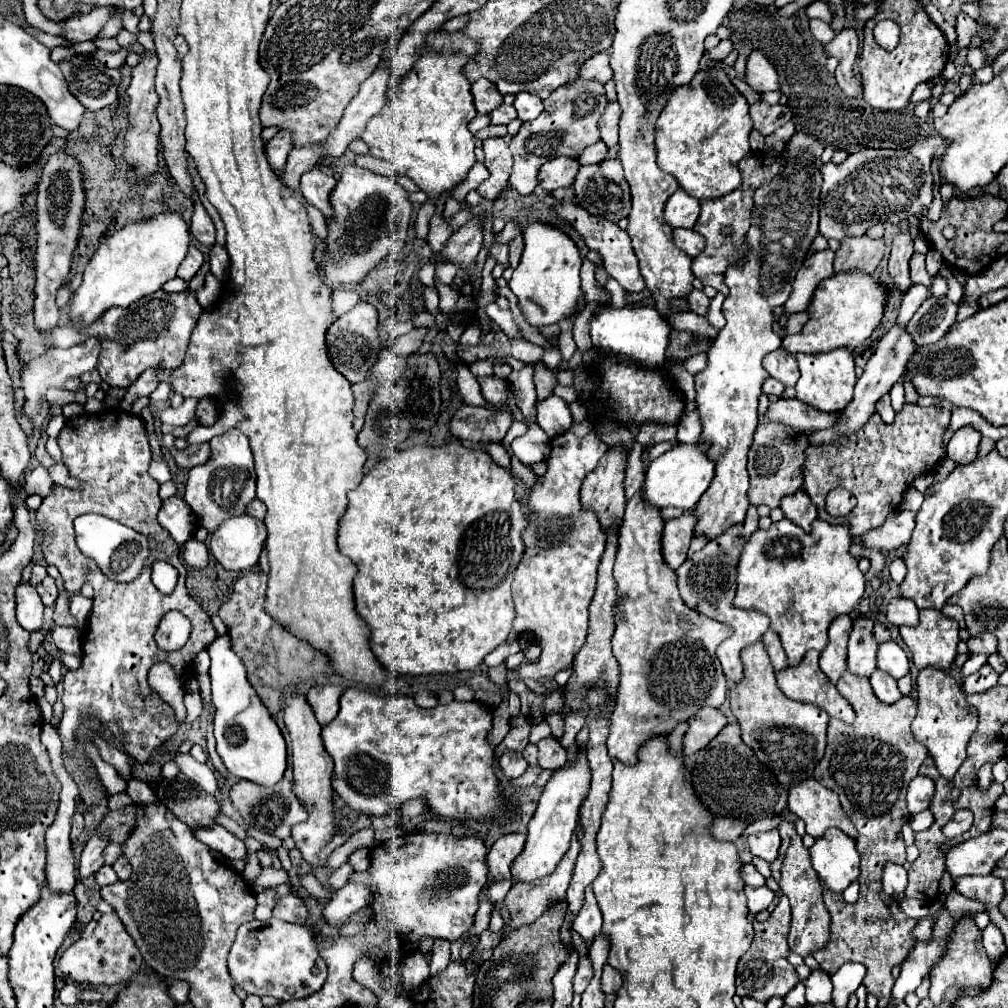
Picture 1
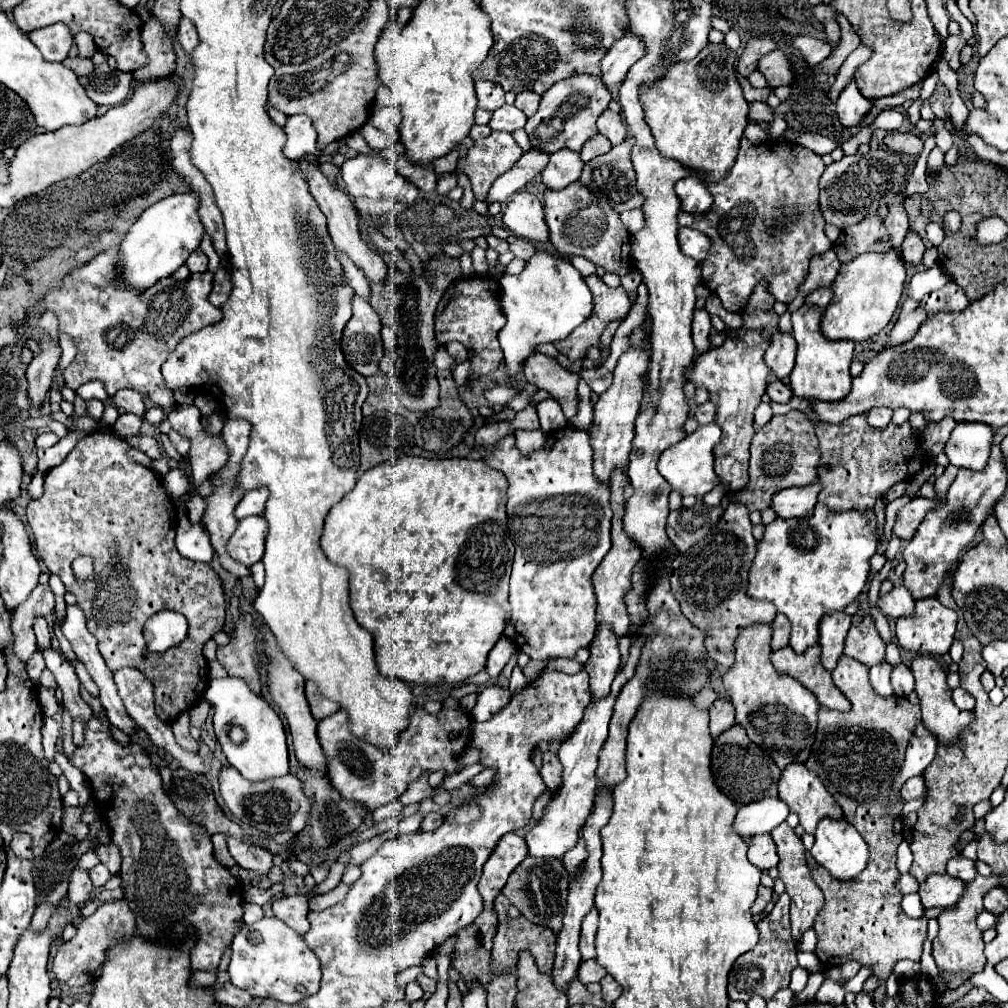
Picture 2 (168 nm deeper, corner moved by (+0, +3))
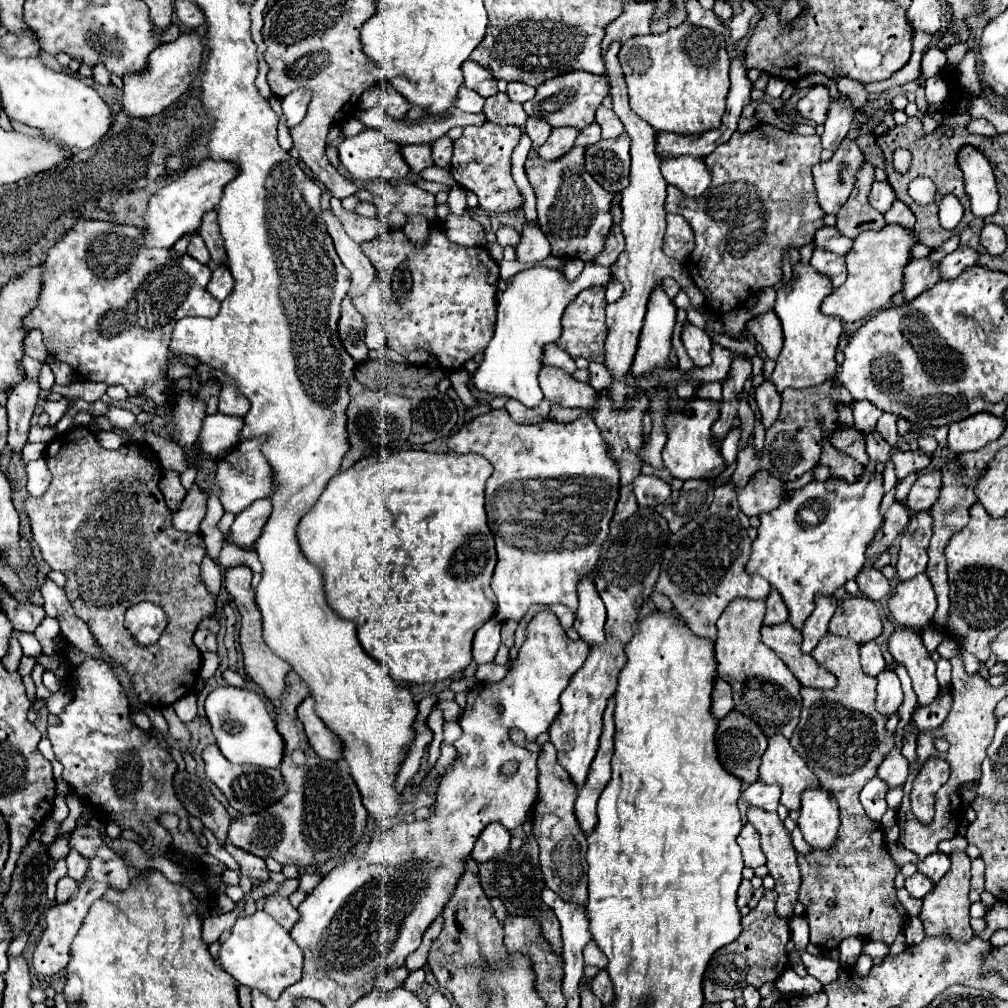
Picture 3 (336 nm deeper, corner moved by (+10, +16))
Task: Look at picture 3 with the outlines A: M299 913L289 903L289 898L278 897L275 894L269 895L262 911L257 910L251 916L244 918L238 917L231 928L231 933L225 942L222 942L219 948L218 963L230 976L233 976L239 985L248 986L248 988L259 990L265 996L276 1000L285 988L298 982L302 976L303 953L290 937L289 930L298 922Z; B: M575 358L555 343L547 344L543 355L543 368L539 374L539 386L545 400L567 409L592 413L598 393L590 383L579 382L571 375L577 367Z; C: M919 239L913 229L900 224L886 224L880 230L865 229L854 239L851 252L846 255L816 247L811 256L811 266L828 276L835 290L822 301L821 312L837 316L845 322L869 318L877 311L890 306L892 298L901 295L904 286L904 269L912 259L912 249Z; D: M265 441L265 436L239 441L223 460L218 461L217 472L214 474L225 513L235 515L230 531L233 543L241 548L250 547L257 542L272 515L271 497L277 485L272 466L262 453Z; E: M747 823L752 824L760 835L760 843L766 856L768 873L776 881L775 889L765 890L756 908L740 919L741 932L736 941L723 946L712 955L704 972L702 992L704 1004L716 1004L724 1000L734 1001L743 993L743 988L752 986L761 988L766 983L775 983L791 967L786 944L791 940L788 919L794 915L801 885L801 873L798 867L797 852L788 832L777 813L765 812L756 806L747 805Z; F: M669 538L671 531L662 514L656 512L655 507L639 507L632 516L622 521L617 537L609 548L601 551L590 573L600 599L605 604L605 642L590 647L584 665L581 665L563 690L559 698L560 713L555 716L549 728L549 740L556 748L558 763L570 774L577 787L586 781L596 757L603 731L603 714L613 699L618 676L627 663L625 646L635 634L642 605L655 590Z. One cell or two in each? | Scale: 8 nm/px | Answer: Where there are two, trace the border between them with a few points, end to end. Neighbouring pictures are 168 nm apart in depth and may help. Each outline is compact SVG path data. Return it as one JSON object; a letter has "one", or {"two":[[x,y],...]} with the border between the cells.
{"A":{"two":[[264,909],[276,921],[288,931]]},"B":{"two":[[543,365],[559,367],[570,373]]},"C":{"two":[[845,255],[847,276],[835,288]]},"D":{"two":[[270,497],[255,499],[235,515]]},"E":{"two":[[775,888],[774,911],[787,919]]},"F":"one"}

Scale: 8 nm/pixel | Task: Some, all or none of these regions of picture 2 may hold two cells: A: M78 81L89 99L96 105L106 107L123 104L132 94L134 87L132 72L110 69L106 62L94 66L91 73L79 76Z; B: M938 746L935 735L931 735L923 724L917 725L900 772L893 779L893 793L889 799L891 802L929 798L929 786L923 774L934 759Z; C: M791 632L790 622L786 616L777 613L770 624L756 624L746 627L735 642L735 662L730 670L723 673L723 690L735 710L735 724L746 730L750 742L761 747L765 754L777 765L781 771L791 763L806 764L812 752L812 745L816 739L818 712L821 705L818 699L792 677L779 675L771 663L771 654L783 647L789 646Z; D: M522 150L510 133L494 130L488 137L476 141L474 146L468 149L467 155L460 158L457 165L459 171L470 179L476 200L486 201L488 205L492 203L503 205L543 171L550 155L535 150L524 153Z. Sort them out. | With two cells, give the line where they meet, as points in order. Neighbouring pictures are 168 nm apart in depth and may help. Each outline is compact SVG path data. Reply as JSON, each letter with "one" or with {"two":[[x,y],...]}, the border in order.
{"A":"one","B":{"two":[[922,776],[911,776],[899,788],[898,793],[901,799]]},"C":{"two":[[770,624],[770,647],[773,650]]},"D":{"two":[[523,152],[508,170],[500,174],[493,181],[486,193],[485,200]]}}

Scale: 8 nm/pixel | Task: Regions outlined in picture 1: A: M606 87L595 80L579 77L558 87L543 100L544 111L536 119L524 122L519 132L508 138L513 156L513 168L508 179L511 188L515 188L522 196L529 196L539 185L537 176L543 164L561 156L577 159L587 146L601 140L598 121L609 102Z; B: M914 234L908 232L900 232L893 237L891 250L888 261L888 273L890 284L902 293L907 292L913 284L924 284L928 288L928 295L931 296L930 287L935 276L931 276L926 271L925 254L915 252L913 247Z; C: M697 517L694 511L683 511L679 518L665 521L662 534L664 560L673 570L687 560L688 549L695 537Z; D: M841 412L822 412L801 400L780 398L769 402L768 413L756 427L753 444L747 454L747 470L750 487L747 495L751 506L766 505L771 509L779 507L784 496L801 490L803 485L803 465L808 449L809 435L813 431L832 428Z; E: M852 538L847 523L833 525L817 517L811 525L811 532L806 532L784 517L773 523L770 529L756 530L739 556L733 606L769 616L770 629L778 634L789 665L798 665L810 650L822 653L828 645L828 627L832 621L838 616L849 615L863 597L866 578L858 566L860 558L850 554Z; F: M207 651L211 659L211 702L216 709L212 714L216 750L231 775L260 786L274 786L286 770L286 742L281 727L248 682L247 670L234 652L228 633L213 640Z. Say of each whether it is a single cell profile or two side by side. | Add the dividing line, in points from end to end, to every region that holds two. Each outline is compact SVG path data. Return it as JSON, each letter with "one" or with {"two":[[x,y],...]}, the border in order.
{"A":"one","B":{"two":[[914,251],[908,261],[908,275],[913,283]]},"C":"one","D":{"two":[[765,419],[781,421],[792,428],[809,434]]},"E":"one","F":"one"}

